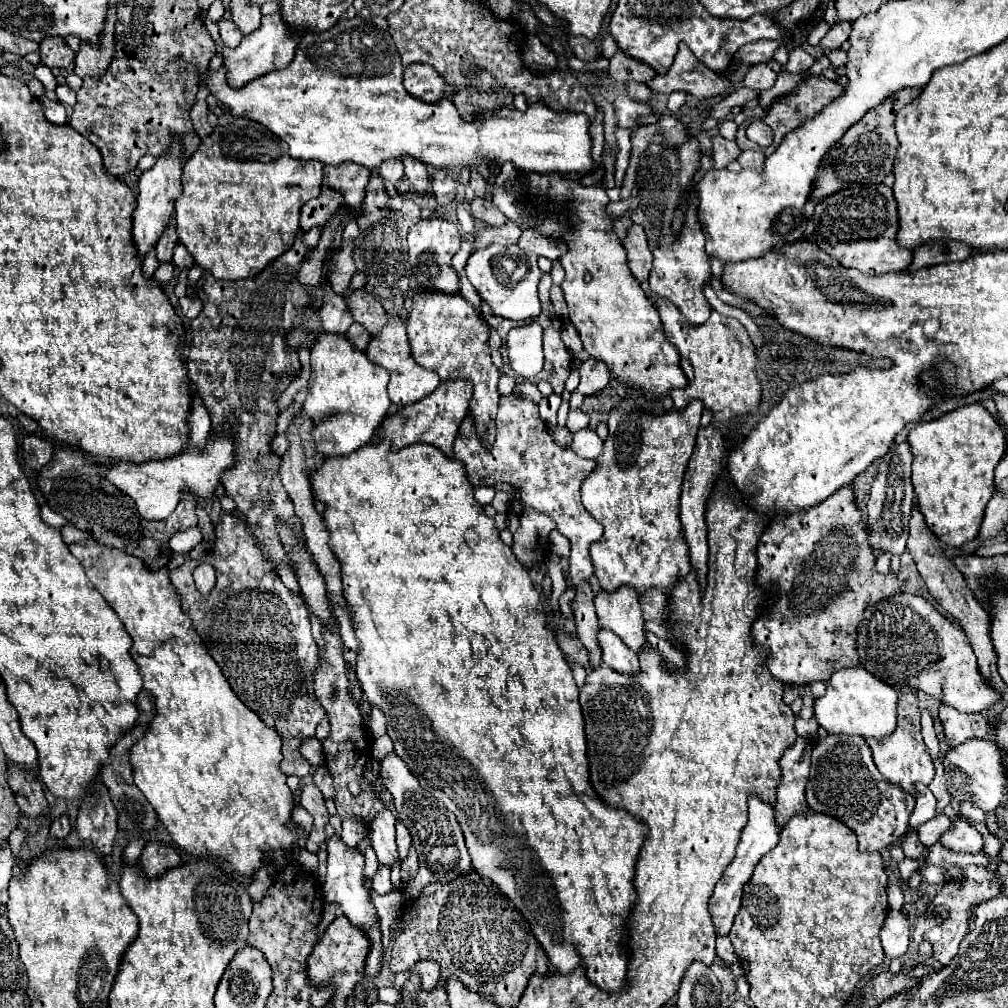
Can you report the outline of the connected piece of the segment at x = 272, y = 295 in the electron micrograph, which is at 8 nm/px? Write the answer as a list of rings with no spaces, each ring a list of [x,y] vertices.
[[[324,184],[320,196],[304,204],[300,232],[292,248],[268,264],[260,274],[244,280],[216,280],[214,276],[202,276],[196,282],[196,292],[204,310],[190,322],[192,344],[186,364],[188,378],[196,384],[198,396],[208,408],[212,436],[228,436],[236,446],[236,462],[222,474],[222,486],[226,496],[236,500],[236,508],[246,516],[250,530],[262,538],[268,552],[266,558],[270,558],[274,566],[278,562],[290,566],[276,536],[276,522],[290,522],[298,534],[302,534],[302,524],[294,516],[294,506],[278,480],[280,458],[270,450],[278,418],[276,398],[270,392],[282,374],[300,372],[298,354],[286,344],[286,336],[302,318],[310,302],[306,286],[298,280],[298,270],[312,250],[312,246],[304,242],[304,234],[312,228],[324,228],[342,206],[342,194]]]

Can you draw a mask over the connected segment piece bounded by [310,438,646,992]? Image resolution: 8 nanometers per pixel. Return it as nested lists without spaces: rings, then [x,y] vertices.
[[[376,438],[374,442],[350,452],[350,456],[324,456],[322,466],[310,468],[310,484],[314,498],[324,502],[326,506],[322,518],[326,530],[330,532],[330,550],[340,562],[344,586],[342,594],[352,612],[354,632],[360,642],[356,654],[356,678],[366,700],[384,712],[388,720],[388,736],[394,742],[396,754],[406,762],[422,788],[426,788],[456,816],[472,858],[472,868],[482,878],[498,884],[498,888],[516,904],[516,908],[526,914],[532,932],[544,946],[552,966],[562,974],[584,966],[588,978],[602,990],[624,990],[628,968],[628,948],[624,946],[624,942],[628,940],[626,922],[630,916],[630,908],[636,902],[632,878],[646,826],[640,820],[634,820],[624,810],[608,808],[590,786],[578,686],[572,678],[568,662],[564,660],[554,640],[554,634],[546,628],[546,610],[540,600],[540,588],[532,584],[528,570],[512,554],[512,548],[500,540],[494,518],[486,516],[482,506],[476,502],[474,486],[466,480],[462,462],[444,456],[432,444],[420,442],[392,452],[390,440]]]

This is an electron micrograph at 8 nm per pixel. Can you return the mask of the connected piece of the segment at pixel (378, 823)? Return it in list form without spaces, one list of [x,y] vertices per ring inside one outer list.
[[[384,808],[380,816],[376,816],[374,822],[370,822],[370,836],[368,836],[370,846],[376,852],[378,862],[384,866],[390,866],[392,862],[398,860],[394,824],[396,824],[396,818],[388,808]]]

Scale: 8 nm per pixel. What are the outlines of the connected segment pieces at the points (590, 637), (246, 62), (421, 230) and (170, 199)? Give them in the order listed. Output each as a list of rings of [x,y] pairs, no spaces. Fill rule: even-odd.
[[[588,582],[578,584],[576,598],[572,602],[572,612],[574,612],[574,620],[576,620],[576,628],[578,628],[578,638],[590,650],[590,662],[596,668],[602,662],[602,656],[600,656],[598,640],[596,640],[596,632],[600,626],[598,626],[598,618],[596,618],[592,600],[594,600],[594,592],[592,592],[590,584]]]
[[[280,12],[272,14],[272,16],[264,16],[262,18],[262,26],[244,36],[242,44],[238,48],[227,48],[222,42],[219,35],[219,28],[217,23],[205,18],[203,19],[204,25],[207,28],[209,34],[214,41],[217,41],[221,45],[222,54],[224,54],[224,66],[228,68],[228,82],[234,86],[234,88],[240,88],[244,86],[246,82],[254,80],[254,78],[260,78],[272,70],[278,70],[278,68],[286,68],[292,58],[294,58],[294,50],[296,50],[296,44],[300,42],[300,32],[292,30]]]
[[[438,218],[420,220],[418,224],[414,224],[414,228],[410,228],[410,232],[408,232],[408,262],[414,270],[418,284],[426,284],[426,286],[446,292],[446,294],[458,294],[458,274],[452,268],[450,260],[460,248],[460,242],[462,242],[460,236],[462,234],[460,234],[456,222],[438,220]]]
[[[174,138],[168,152],[162,158],[158,158],[154,168],[142,172],[142,176],[138,178],[138,196],[136,196],[136,210],[134,210],[132,240],[134,240],[134,248],[136,248],[140,260],[156,246],[158,238],[162,236],[162,232],[166,230],[166,224],[170,222],[170,218],[174,214],[174,202],[182,194],[180,176],[182,176],[182,150],[180,150],[180,140]]]

